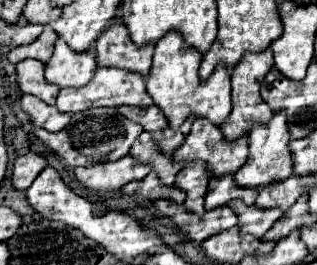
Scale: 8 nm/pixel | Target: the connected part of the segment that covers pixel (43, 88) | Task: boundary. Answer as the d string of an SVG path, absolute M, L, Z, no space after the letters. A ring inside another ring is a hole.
M22 60L16 64L16 80L22 94L32 94L46 104L54 104L54 98L58 96L58 86L50 86L44 80L44 64L34 60Z

